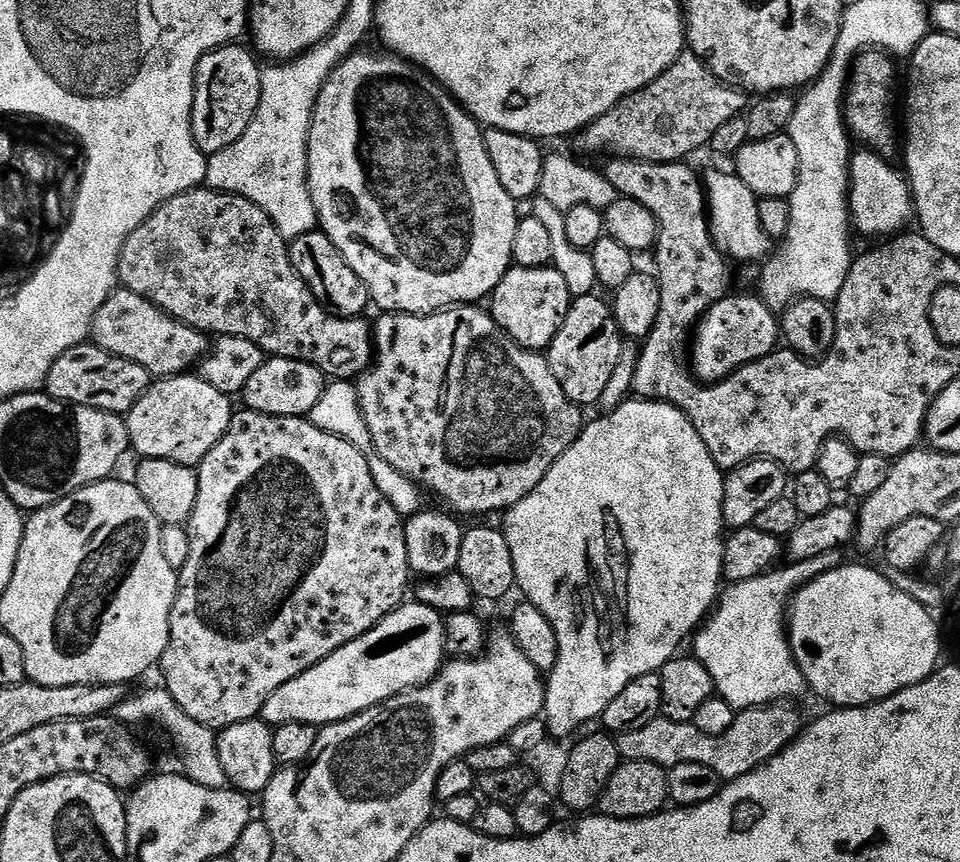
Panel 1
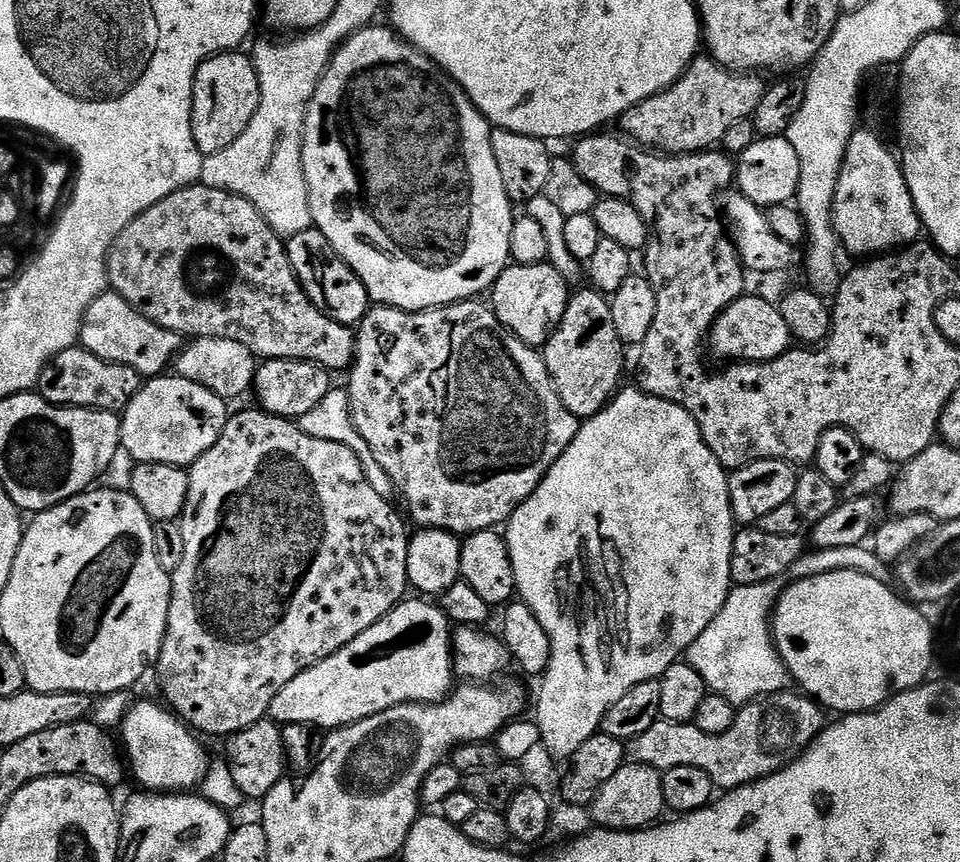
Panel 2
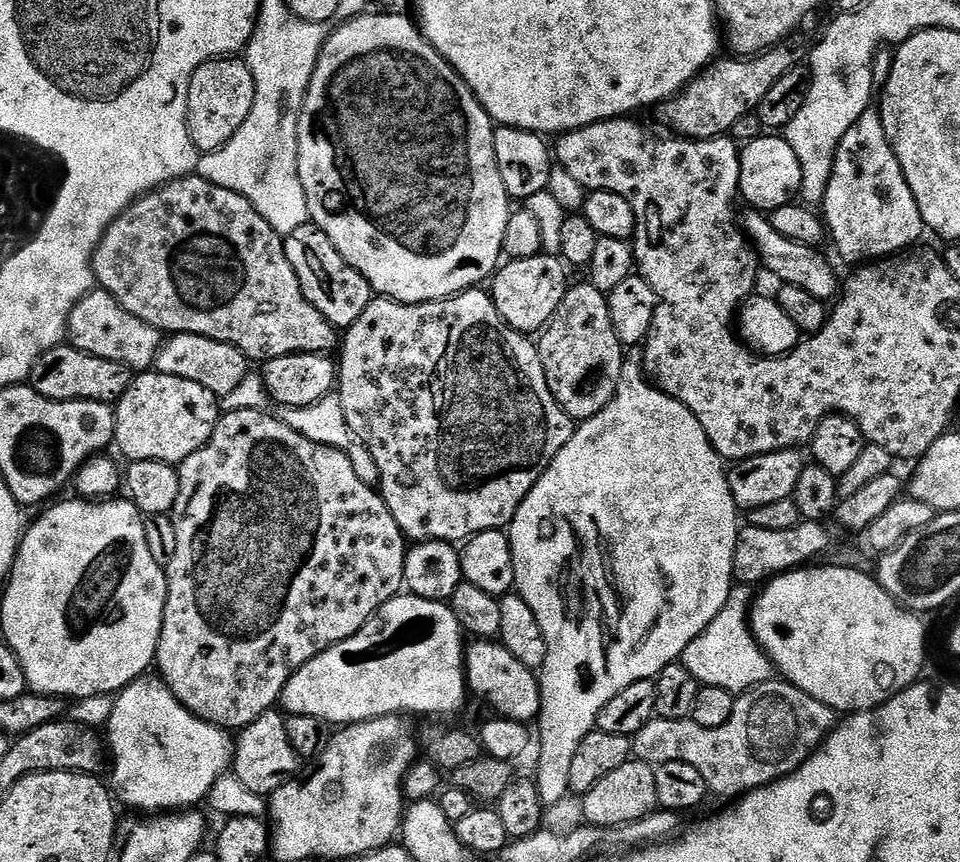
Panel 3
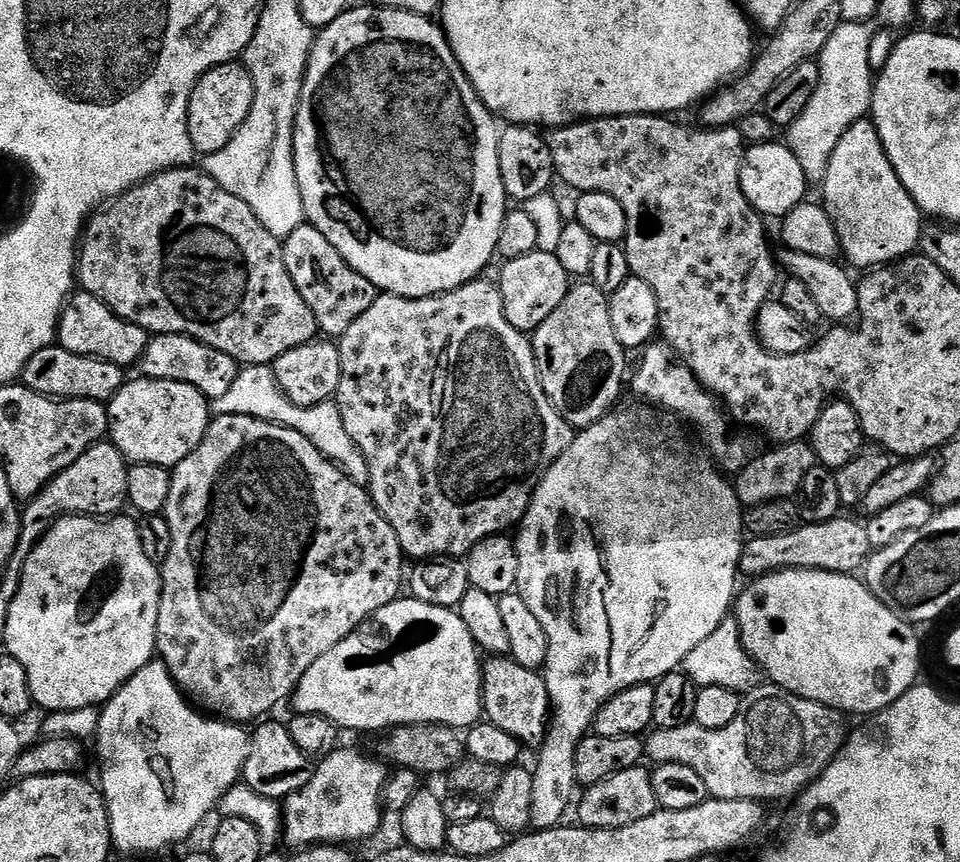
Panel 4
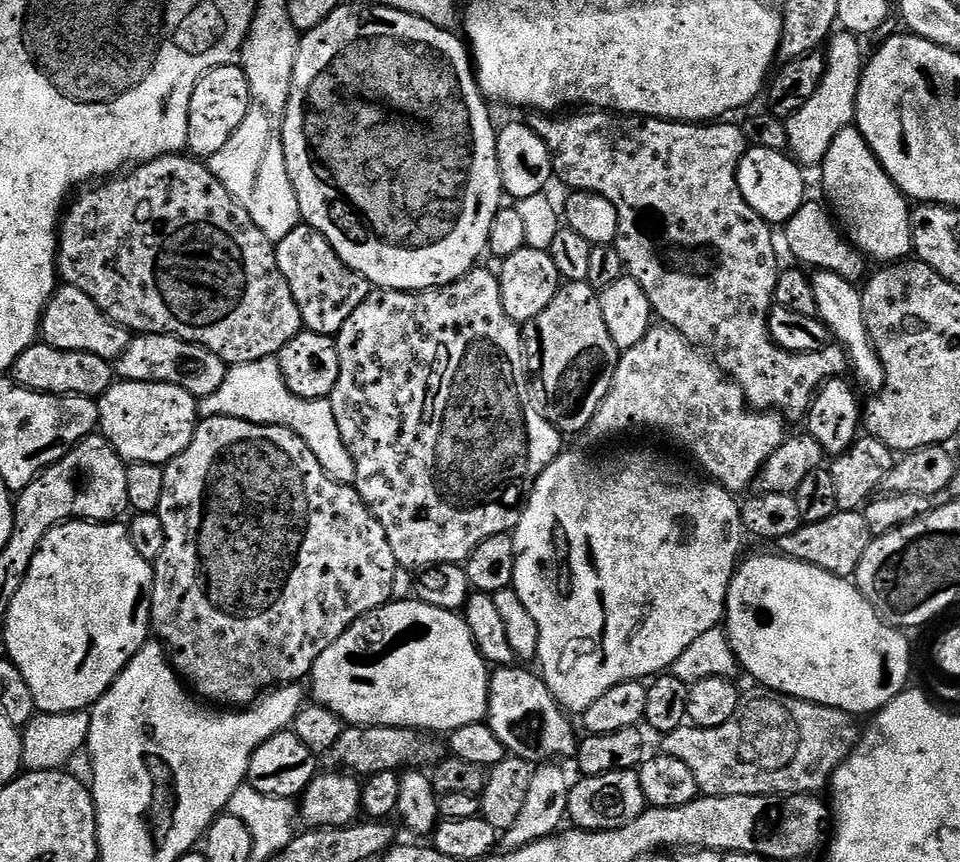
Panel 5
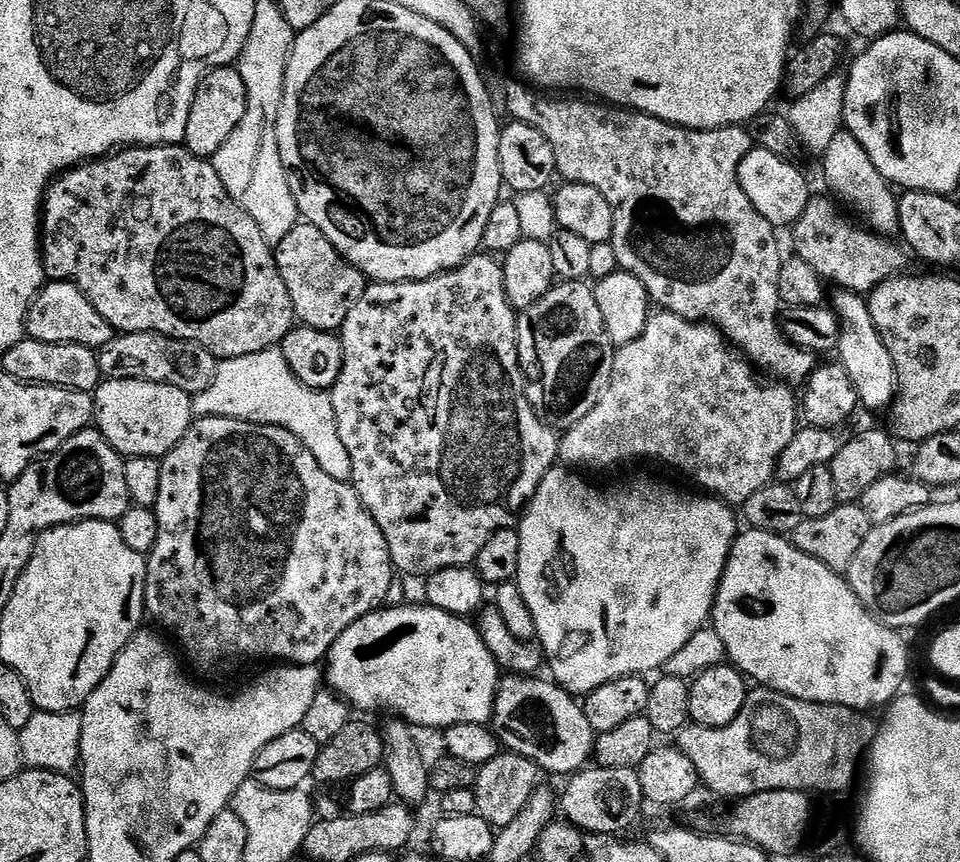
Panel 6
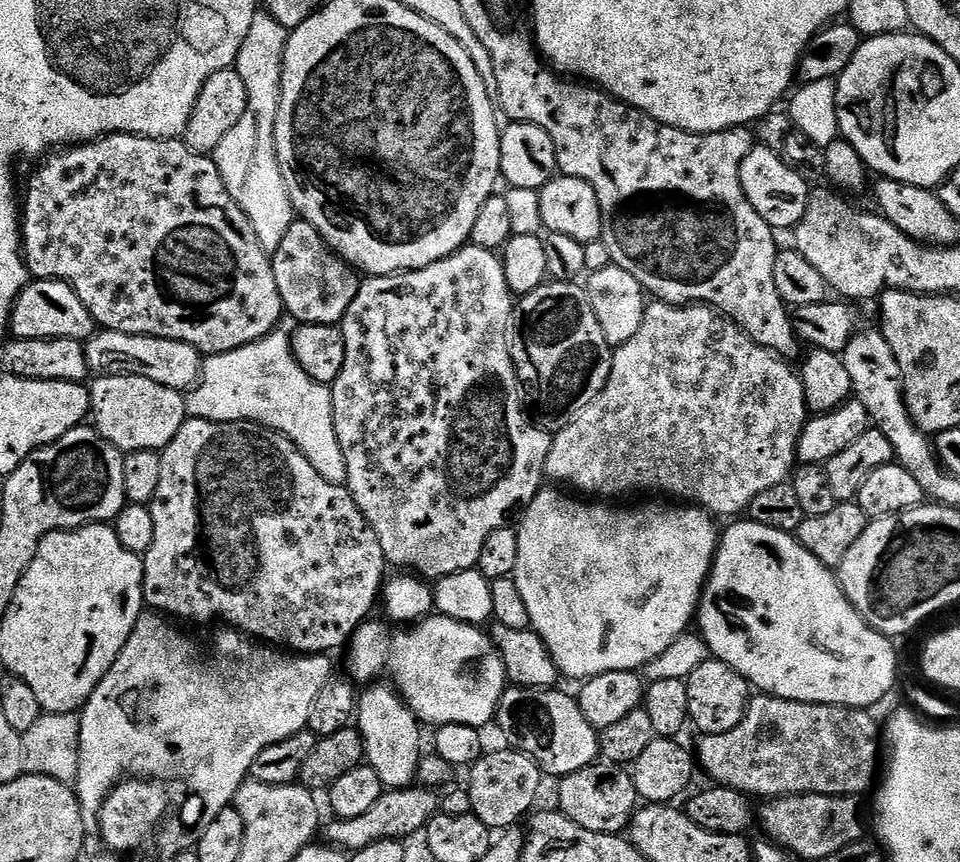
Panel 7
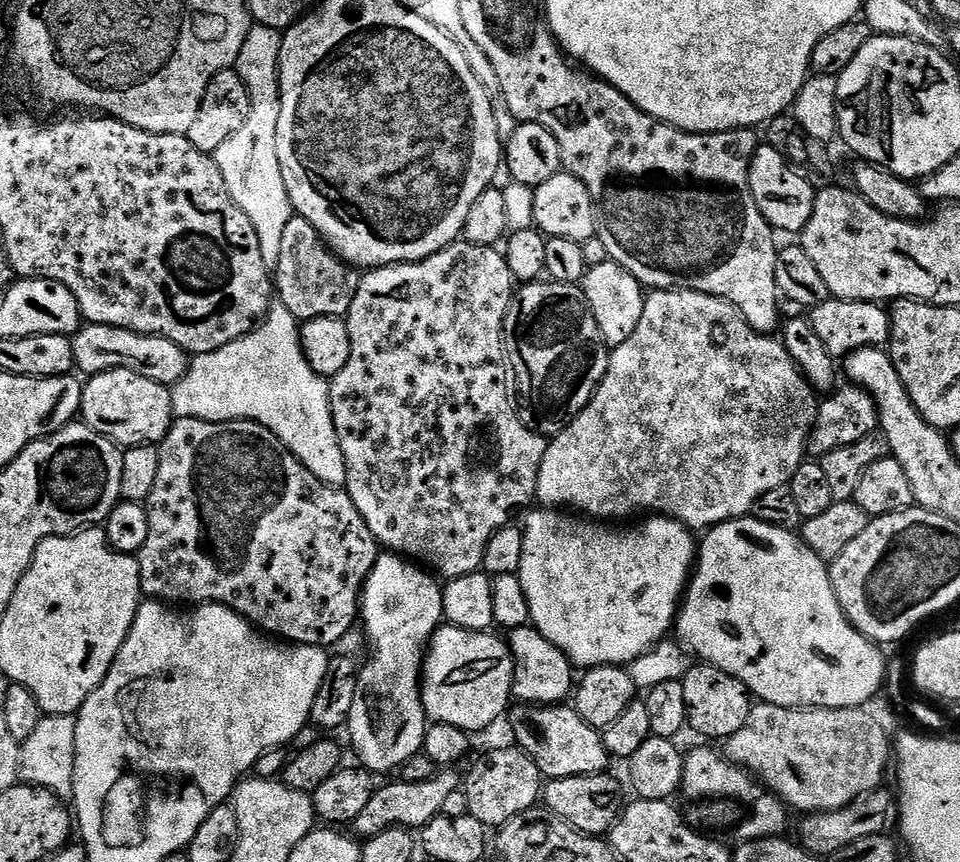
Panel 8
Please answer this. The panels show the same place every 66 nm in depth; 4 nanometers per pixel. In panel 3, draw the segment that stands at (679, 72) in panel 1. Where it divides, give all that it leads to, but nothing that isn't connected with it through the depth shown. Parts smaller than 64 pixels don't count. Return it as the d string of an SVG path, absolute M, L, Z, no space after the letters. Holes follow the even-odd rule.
M788 46L767 49L755 58L717 59L707 71L689 82L683 92L679 92L663 105L665 122L676 131L673 133L690 140L709 140L715 136L729 135L734 122L738 122L738 118L755 113L759 109L762 98L766 98L766 94L770 94L770 90L774 90L777 82L793 71L792 67L796 64L796 52L792 48L784 47Z

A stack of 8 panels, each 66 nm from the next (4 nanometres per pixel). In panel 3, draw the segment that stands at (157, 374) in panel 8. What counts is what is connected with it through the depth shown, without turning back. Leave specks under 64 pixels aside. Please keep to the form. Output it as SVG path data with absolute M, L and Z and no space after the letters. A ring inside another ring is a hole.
M177 332L169 335L161 343L160 351L156 353L155 371L186 378L186 382L198 382L198 386L206 386L218 398L230 394L250 374L250 361L240 350L226 342L211 340L198 334Z

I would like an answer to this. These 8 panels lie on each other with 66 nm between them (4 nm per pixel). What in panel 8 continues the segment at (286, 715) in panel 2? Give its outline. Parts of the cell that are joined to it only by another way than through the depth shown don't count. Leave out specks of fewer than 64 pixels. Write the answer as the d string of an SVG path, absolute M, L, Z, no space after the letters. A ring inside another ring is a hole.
M451 626L436 629L426 649L420 689L424 712L432 724L458 726L464 732L475 734L509 711L516 667L507 643L492 635L491 631L467 632Z

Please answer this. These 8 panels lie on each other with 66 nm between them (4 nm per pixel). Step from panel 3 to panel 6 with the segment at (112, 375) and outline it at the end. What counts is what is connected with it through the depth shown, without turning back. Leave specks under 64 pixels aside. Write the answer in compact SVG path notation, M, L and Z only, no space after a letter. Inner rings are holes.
M25 338L3 356L2 371L23 384L44 384L48 388L69 388L89 394L95 393L102 383L97 349L77 344L55 344Z

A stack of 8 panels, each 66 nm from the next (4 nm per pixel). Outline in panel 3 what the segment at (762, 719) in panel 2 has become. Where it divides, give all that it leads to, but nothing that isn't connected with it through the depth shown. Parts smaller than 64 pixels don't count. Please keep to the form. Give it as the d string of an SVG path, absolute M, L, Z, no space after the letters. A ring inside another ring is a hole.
M773 678L760 684L756 688L751 688L748 692L736 696L736 705L734 706L734 714L730 714L730 722L726 722L726 726L718 726L717 728L707 728L706 726L698 726L698 722L692 719L686 720L662 720L654 718L650 722L646 722L646 726L642 726L642 730L638 730L636 736L631 737L632 756L642 761L643 764L665 764L666 762L686 762L686 766L694 766L694 770L698 770L698 774L702 774L702 778L706 778L709 793L720 796L732 796L731 798L739 798L746 792L754 792L758 788L764 788L767 784L772 784L776 780L782 780L792 772L799 770L812 756L813 752L820 747L828 738L829 732L836 727L838 723L837 713L826 707L822 702L818 702L814 698L810 698L810 694L806 694L802 690L798 690L793 684L789 684L783 678Z

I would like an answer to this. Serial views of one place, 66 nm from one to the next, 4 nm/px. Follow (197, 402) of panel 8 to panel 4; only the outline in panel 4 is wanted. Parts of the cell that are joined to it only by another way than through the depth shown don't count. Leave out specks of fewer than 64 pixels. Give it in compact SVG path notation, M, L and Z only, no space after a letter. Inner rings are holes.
M267 364L241 367L238 378L234 378L234 386L230 386L230 390L222 394L222 398L211 401L210 408L216 416L249 416L255 420L265 420L290 430L298 430L298 434L310 438L310 442L314 442L316 449L327 460L339 466L354 483L363 485L368 483L366 460L358 450L358 446L354 446L350 434L346 434L346 426L342 426L340 407L332 400L309 408L294 406L294 402L290 402L290 398L282 394L272 369Z

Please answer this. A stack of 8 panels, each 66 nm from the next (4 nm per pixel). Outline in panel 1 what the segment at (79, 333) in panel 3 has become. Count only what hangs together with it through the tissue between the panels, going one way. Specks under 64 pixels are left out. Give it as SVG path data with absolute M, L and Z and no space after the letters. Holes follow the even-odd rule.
M120 286L102 302L92 319L91 343L118 358L138 362L153 378L183 376L204 359L210 340L205 333L161 311L146 298Z

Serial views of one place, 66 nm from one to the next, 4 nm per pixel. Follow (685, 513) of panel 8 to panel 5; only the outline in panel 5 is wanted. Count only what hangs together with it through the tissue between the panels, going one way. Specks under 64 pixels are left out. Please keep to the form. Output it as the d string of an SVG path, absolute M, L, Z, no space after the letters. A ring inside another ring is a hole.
M653 326L636 346L623 349L610 390L592 418L590 432L596 436L616 436L635 428L657 428L673 436L704 467L705 477L722 485L727 492L741 494L755 483L766 458L784 444L784 424L785 417L779 412L751 407L736 382L716 365L707 352L691 344L681 332L669 326Z

